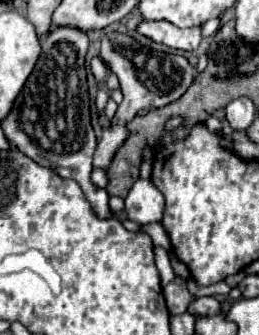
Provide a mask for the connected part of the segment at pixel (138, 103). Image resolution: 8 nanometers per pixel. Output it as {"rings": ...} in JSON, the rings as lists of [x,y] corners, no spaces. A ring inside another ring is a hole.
{"rings":[[[119,31],[103,35],[103,39],[101,39],[101,59],[117,75],[119,85],[121,85],[121,93],[123,93],[123,101],[121,101],[121,105],[119,105],[115,117],[113,117],[111,127],[103,129],[103,137],[97,143],[99,151],[95,151],[95,159],[93,159],[93,167],[107,169],[109,163],[113,161],[113,155],[115,155],[117,147],[121,147],[121,143],[127,137],[125,123],[129,119],[133,119],[139,109],[165,107],[165,105],[177,101],[191,87],[193,79],[197,77],[197,69],[181,55],[153,51],[153,49],[141,45],[139,41],[135,41],[133,37],[129,37],[125,33],[119,33]]]}

